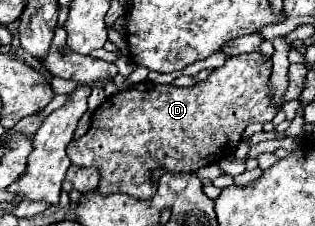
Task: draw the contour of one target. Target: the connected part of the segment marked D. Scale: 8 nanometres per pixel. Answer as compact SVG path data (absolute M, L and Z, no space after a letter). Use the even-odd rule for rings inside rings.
M245 53L229 57L225 65L217 67L195 87L155 85L151 81L137 83L127 91L107 97L99 109L93 111L89 131L81 139L69 143L67 155L73 165L95 167L99 173L103 173L103 195L127 193L135 199L149 199L157 191L157 185L149 181L149 173L153 169L167 167L171 173L191 173L199 167L219 163L237 149L249 123L265 123L277 115L277 107L269 101L269 75L269 59L265 59L261 53Z

